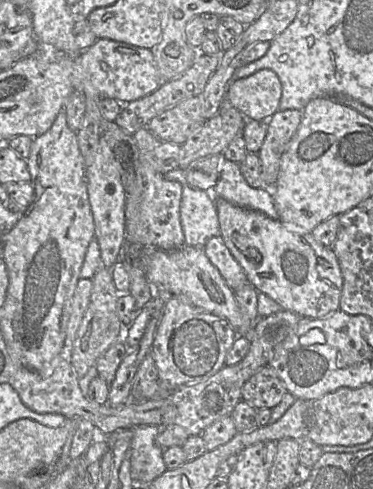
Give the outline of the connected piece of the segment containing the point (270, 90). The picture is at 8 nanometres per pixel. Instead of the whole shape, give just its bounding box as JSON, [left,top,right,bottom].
[226,69,281,121]

